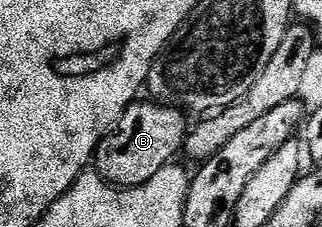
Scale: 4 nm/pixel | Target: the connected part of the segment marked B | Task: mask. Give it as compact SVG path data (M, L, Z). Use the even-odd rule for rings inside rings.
M135 101L131 103L120 117L120 121L115 123L112 130L103 139L102 144L96 152L96 170L107 183L119 188L129 189L131 187L139 187L149 181L155 179L160 173L160 169L171 166L175 161L174 154L183 150L186 133L188 130L187 116L179 111L176 107L163 107L157 101Z

